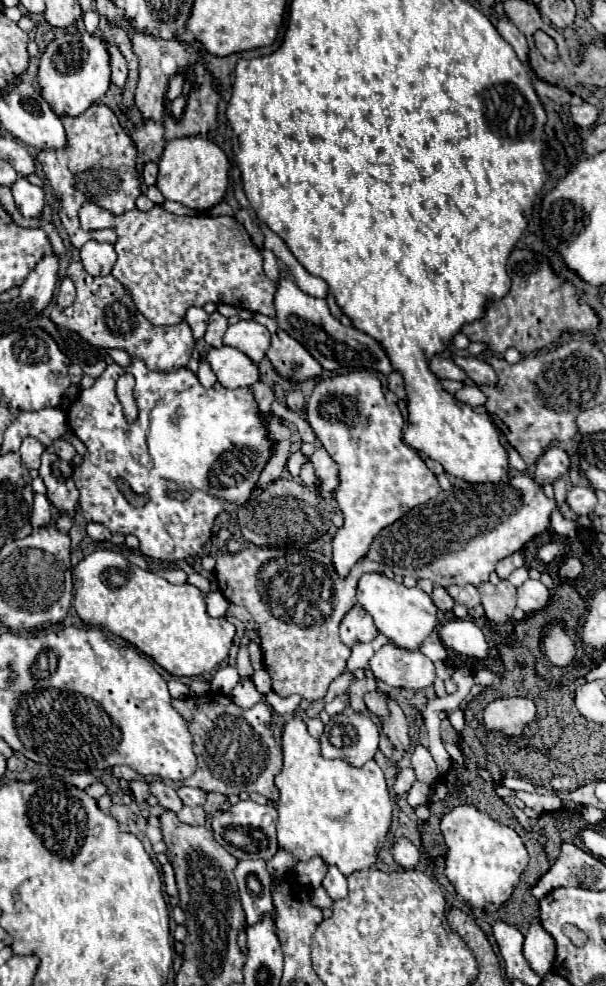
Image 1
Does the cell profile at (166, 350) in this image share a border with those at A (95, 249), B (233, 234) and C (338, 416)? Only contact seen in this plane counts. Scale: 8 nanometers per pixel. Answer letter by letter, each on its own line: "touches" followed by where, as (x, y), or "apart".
A: touches (89, 273)
B: touches (138, 308)
C: apart

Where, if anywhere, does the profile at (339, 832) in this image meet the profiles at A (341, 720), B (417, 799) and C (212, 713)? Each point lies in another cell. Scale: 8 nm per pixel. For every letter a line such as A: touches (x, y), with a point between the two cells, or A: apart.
A: touches (340, 758)
B: apart
C: touches (280, 768)

